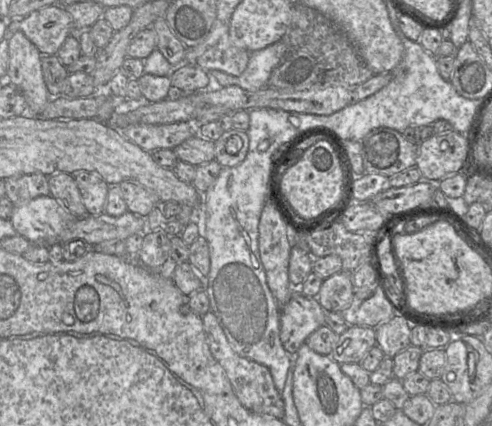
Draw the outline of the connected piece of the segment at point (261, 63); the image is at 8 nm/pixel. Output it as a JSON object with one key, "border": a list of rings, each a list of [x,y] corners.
{"border":[[[278,41],[264,49],[250,52],[248,65],[239,76],[232,76],[219,70],[208,73],[211,73],[222,87],[236,85],[244,90],[257,91],[267,86],[271,72],[286,51],[287,46],[282,41]]]}

